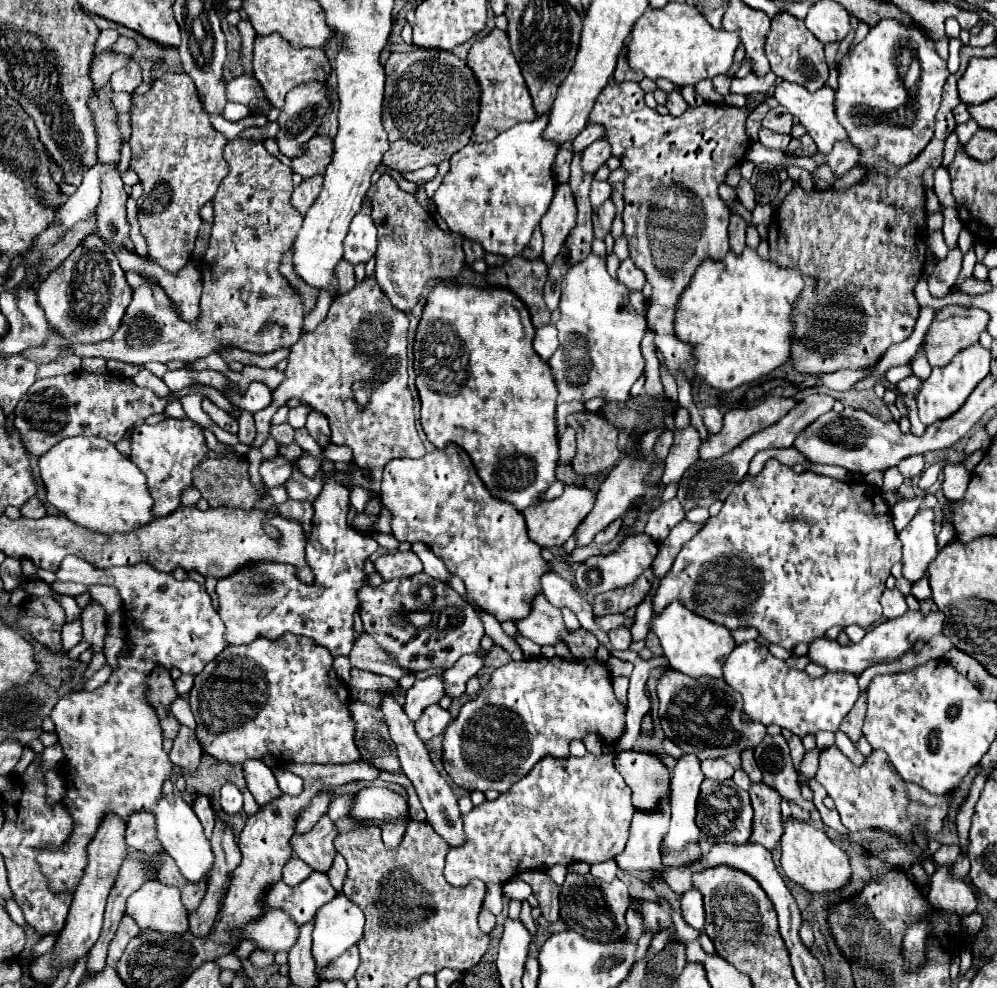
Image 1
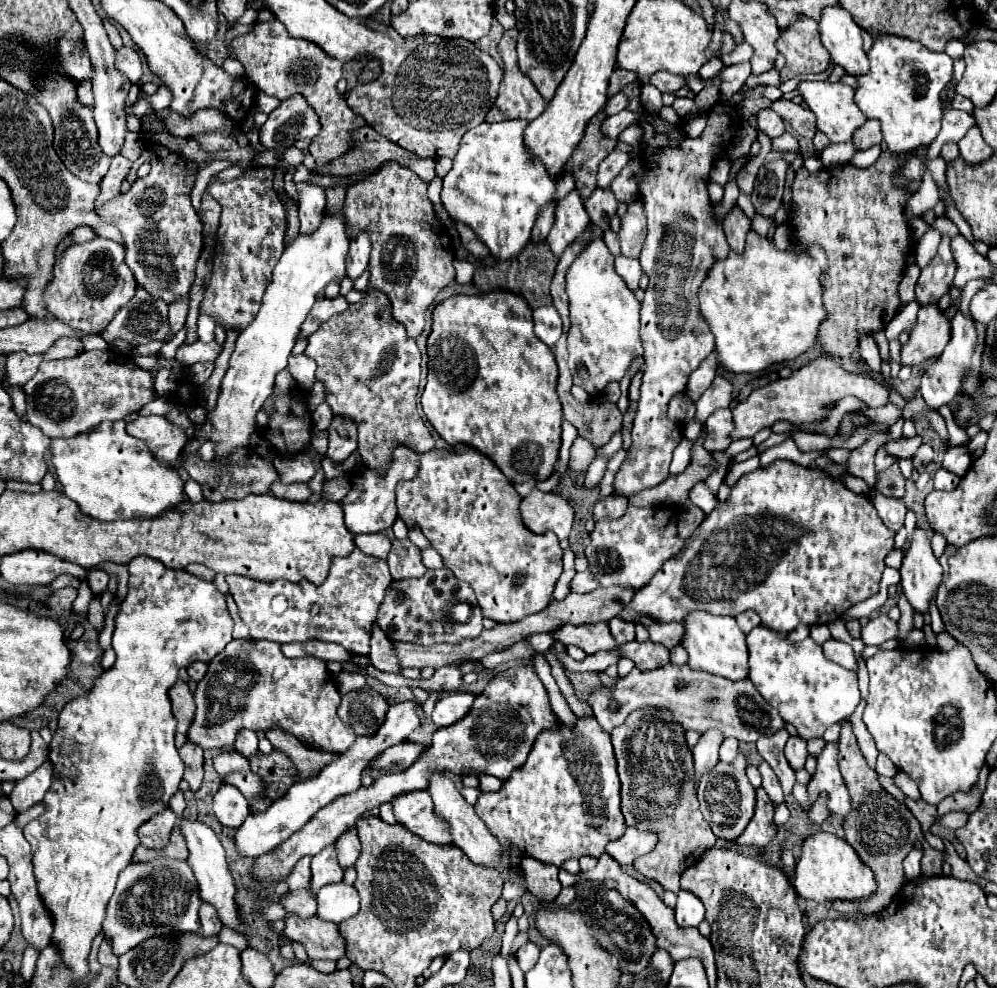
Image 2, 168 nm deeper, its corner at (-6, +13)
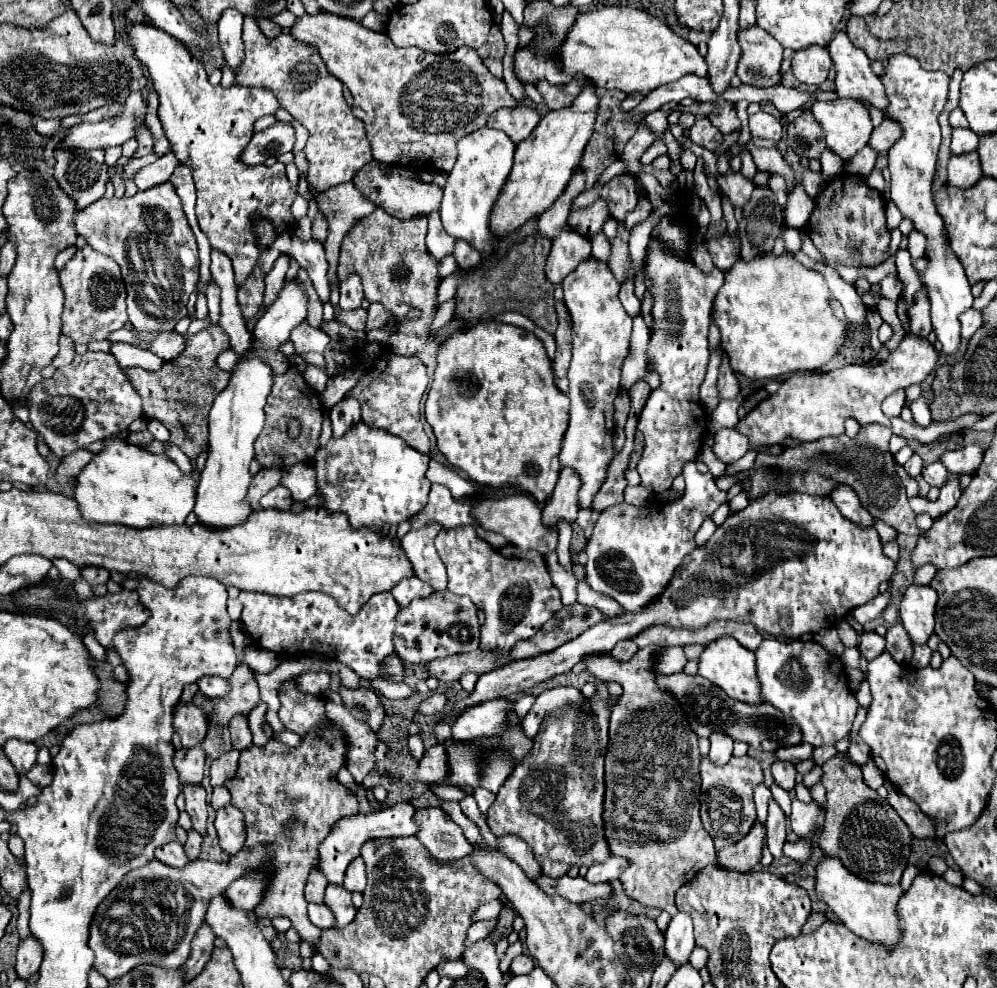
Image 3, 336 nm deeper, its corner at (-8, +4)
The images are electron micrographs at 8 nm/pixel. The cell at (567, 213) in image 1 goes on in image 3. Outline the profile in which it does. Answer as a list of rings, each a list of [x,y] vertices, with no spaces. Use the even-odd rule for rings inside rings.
[[[568,226],[562,230],[558,238],[552,242],[552,250],[546,262],[548,280],[558,286],[576,266],[590,258],[590,242],[588,238],[576,234]]]

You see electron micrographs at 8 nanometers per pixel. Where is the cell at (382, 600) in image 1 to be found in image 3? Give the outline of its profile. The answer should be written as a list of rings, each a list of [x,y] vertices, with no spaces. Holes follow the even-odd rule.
[[[450,590],[434,592],[428,598],[412,600],[410,606],[400,608],[396,618],[396,634],[394,634],[394,646],[398,656],[408,664],[424,664],[438,658],[454,656],[454,654],[466,654],[478,648],[480,642],[480,624],[476,616],[476,606],[470,602],[468,596],[456,596]],[[452,626],[466,626],[470,632],[468,642],[460,642],[450,636]]]

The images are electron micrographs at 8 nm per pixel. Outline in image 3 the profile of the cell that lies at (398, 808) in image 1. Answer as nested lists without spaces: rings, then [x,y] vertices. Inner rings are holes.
[[[424,808],[414,814],[420,826],[418,840],[430,850],[438,862],[452,862],[472,852],[470,842],[464,838],[460,826],[456,826],[448,814],[440,808]]]

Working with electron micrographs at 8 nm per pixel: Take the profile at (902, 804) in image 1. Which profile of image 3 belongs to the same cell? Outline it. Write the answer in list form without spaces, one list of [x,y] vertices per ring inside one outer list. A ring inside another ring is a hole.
[[[792,800],[792,814],[790,814],[790,828],[794,834],[804,836],[808,834],[814,826],[824,824],[824,810],[816,806],[816,802],[804,804],[800,800]]]

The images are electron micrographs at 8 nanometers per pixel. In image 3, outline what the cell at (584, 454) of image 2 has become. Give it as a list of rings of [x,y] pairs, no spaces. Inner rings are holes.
[[[562,468],[556,490],[550,502],[546,502],[546,506],[542,508],[546,526],[558,526],[560,520],[568,522],[570,526],[574,524],[578,516],[578,504],[576,504],[578,488],[580,488],[578,474],[572,468]]]

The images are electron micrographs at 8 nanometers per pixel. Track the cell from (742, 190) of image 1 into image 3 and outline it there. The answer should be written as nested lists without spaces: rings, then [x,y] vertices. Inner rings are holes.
[[[728,170],[726,174],[718,176],[718,192],[722,196],[726,196],[732,202],[732,206],[742,208],[750,200],[752,190],[754,190],[754,184],[748,178],[744,178],[742,174]]]

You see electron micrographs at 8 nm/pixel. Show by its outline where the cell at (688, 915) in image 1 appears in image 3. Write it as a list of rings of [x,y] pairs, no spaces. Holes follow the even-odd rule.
[[[678,912],[672,920],[668,930],[664,932],[666,944],[664,954],[666,958],[676,966],[688,964],[688,958],[694,950],[694,930],[692,930],[692,918],[686,912]]]

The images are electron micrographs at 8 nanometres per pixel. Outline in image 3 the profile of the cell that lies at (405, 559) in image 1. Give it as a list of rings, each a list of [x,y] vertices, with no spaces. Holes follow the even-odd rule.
[[[416,576],[400,580],[400,584],[396,584],[392,590],[392,596],[398,602],[398,606],[408,606],[414,598],[426,598],[430,594],[434,594],[434,588]]]

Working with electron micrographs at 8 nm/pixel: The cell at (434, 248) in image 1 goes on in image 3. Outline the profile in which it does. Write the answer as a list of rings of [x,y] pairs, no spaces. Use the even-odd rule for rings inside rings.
[[[376,207],[366,218],[362,218],[342,240],[340,246],[340,262],[338,262],[338,278],[344,280],[350,274],[358,274],[360,282],[364,286],[364,296],[368,302],[380,302],[388,310],[392,310],[398,316],[398,332],[390,336],[388,350],[392,354],[400,356],[414,356],[430,338],[428,328],[436,314],[436,294],[438,294],[438,262],[432,260],[432,256],[426,252],[426,218],[418,216],[412,220],[399,220],[390,216],[384,209]],[[410,310],[422,310],[420,320],[404,320],[404,314]]]

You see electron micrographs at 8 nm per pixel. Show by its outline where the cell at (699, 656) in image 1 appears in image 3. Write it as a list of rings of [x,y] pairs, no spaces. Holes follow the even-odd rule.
[[[720,638],[710,642],[700,656],[700,676],[708,678],[712,684],[720,686],[730,698],[744,704],[762,704],[764,696],[760,694],[760,680],[756,678],[756,656],[740,646],[734,638]]]

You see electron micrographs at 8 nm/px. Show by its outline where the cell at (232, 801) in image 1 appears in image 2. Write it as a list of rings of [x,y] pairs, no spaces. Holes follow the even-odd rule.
[[[224,783],[214,795],[214,815],[222,825],[238,829],[248,817],[248,813],[250,813],[248,801],[234,785]]]

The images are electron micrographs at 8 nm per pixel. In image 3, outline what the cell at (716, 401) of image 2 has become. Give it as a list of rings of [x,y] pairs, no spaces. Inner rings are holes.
[[[724,354],[722,356],[722,366],[720,366],[720,376],[718,376],[718,392],[720,392],[720,398],[738,398],[740,394],[740,386],[738,386],[738,378],[734,374],[734,370],[730,368],[730,362],[728,362],[728,356]]]

